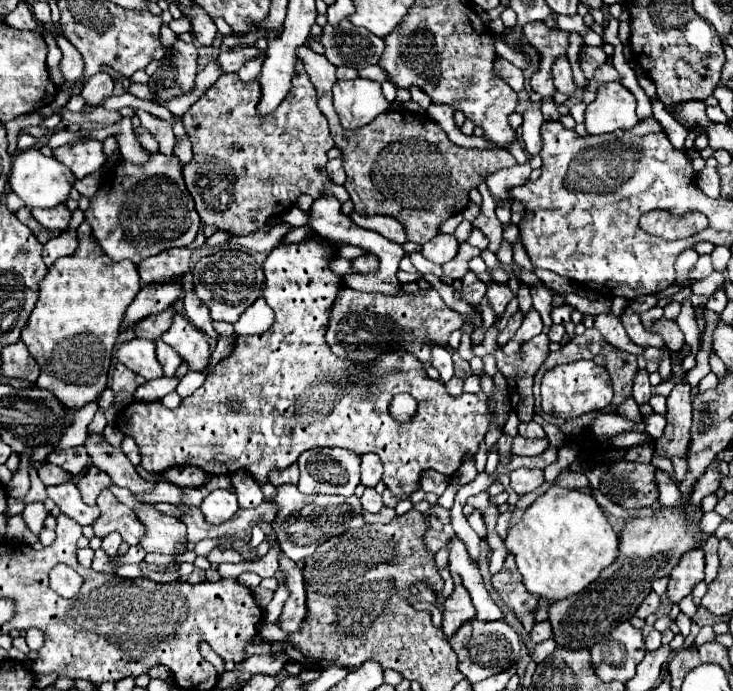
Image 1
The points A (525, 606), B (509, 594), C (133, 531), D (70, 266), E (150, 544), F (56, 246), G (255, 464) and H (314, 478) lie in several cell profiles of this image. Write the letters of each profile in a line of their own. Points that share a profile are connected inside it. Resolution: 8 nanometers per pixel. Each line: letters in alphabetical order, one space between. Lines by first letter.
A B
C
D
E
F
G
H

